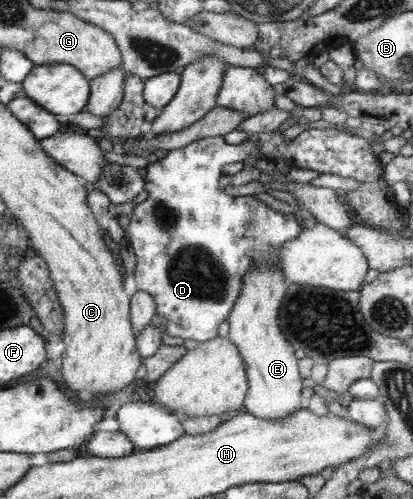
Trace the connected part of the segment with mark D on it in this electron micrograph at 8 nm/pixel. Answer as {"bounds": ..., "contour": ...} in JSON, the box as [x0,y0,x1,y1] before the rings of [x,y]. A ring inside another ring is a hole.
{"bounds":[125,137,304,341],"contour":[[[204,137],[185,146],[168,151],[168,154],[146,167],[145,190],[148,197],[134,207],[125,236],[136,257],[134,278],[137,290],[154,297],[158,324],[168,340],[211,341],[218,334],[218,326],[226,320],[239,300],[243,277],[256,264],[271,264],[277,260],[277,248],[294,240],[304,228],[294,214],[272,210],[266,203],[252,197],[226,198],[218,188],[222,166],[239,163],[247,158],[260,158],[261,152],[252,139],[232,145],[224,137]]]}

